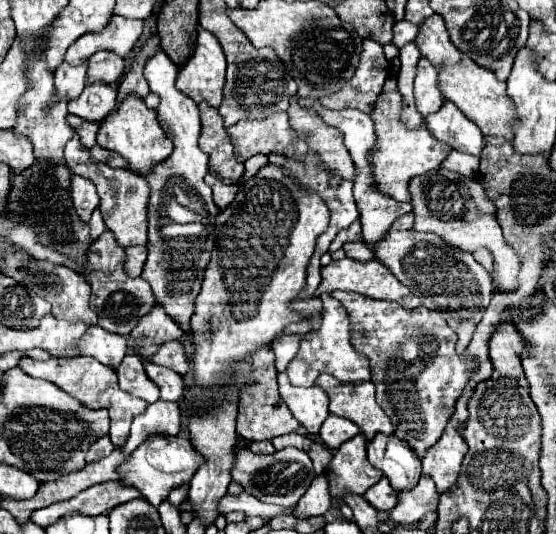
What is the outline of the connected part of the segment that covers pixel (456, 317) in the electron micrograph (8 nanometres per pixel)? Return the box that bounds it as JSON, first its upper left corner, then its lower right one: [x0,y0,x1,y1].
[372,212,492,352]

